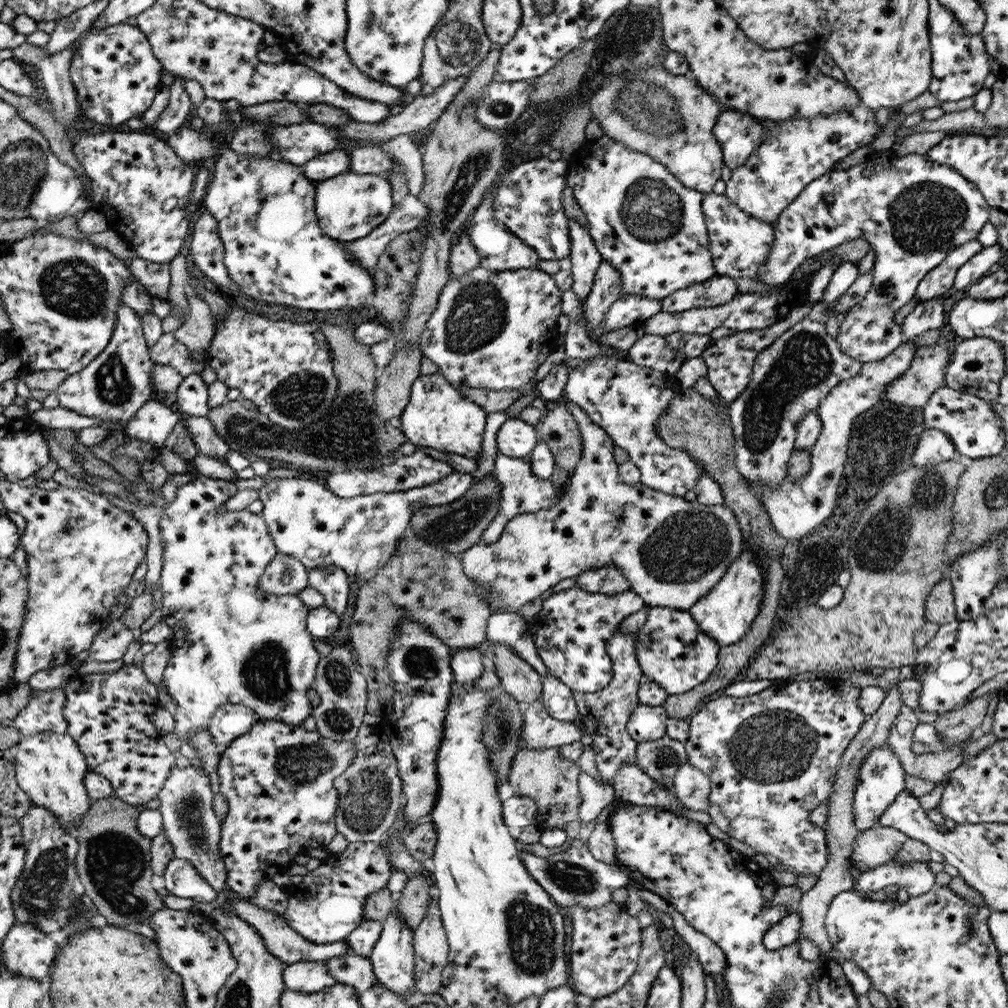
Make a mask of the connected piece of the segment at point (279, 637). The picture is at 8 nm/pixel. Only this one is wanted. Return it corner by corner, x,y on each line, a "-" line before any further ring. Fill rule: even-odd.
198,475
189,483
178,487
174,503
170,503
164,509
164,515
159,521
161,545
163,546
163,566
159,580
160,589
162,590
163,622
174,631
174,638
170,641
172,657
166,666
166,670
164,670
163,684
165,684
167,692
177,701
177,709
174,710
176,722
174,734
181,741
181,747
177,754
190,758
190,764
196,770
203,770
204,768
202,768
201,760
199,759
199,750
193,744
186,742
186,733
190,733
190,731
209,731
209,727
211,726
210,721
215,714
215,710
224,703
247,706
256,711
256,714
261,716
261,720
284,722
288,726
294,727
302,726
304,720
310,714
310,708
312,708
312,704
308,700
308,690
313,688
312,682
315,682
315,677
318,673
318,660
320,660
318,648
314,648
314,636
307,627
307,617
310,610
303,600
298,595
274,595
259,587
260,577
263,576
267,567
278,553
278,547
275,545
274,537
267,527
266,519
262,514
252,513
248,509
218,513
218,508
231,496
234,496
237,491
238,487
232,481

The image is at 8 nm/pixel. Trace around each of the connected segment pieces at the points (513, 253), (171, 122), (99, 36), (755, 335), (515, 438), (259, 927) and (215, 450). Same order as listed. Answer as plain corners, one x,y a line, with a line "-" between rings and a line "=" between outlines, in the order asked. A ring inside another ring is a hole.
502,174
502,178
500,178
500,181
496,184
496,186
494,186
494,188
492,188
492,190
488,191
487,197
484,198
483,200
483,204
479,206
478,209
476,209
475,212
475,216
472,217
472,220
469,222
469,226
466,228
466,233
467,235
470,237
470,243
472,243
472,245
474,245
474,247
476,248
476,251
478,252
478,255
480,255
480,265
482,267
487,267
488,270
518,270
518,269
527,269
527,268
533,268
533,269
537,269
536,265
538,262
540,262
541,258
538,257
538,253
536,253
536,251
530,249
522,240
519,240
517,238
517,236
510,230
505,230
502,227
502,224
499,220
496,220
496,217
493,215
493,202
495,199
495,194
496,191
498,190
498,187
500,187
500,185
502,185
502,180
504,178
504,174
=
174,76
175,81
169,87
171,101
166,111
160,115
159,121
149,129
152,133
160,130
162,133
174,133
178,127
188,124
189,116
192,115
188,108
191,105
190,97
184,89
185,79
181,76
=
127,22
106,28
89,28
78,40
69,68
79,108
95,123
114,128
146,113
162,89
162,63
143,32
=
806,302
799,307
794,307
790,314
777,322
775,325
766,329
754,329
746,331
737,331
719,340
714,340
712,344
702,353
705,365
708,367
707,379
710,385
716,390
716,393
723,402
731,403
736,400
740,394
750,385
752,369
755,363
756,355
767,346
770,346
786,329
802,320
813,309
812,302
=
516,417
508,419
498,430
496,437
500,453
519,459
534,452
539,441
534,426
=
242,898
234,899
229,906
242,920
245,920
254,930
263,938
266,948
271,953
282,959
284,964
294,964
295,962
319,962
322,963
329,958
350,953
349,946
345,940
331,942
330,944
316,944
306,940
301,934
298,934
289,924
288,921
278,913
260,908
252,901
=
182,416
182,421
189,430
198,452
227,460
229,446
218,436
214,425
206,417

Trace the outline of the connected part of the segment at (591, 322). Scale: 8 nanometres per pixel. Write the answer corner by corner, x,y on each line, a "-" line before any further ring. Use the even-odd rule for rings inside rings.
599,259
598,269
585,302
587,326
597,328
610,307
621,297
620,273
607,261

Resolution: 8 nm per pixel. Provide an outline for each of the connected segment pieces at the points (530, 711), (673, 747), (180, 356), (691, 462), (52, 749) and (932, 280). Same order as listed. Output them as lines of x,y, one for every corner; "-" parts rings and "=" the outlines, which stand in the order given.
541,698
523,707
523,738
519,748
548,750
560,748
565,744
580,741
583,732
577,723
552,718
544,710
=
672,738
638,743
635,763
665,788
672,788
676,771
688,763
685,744
=
163,333
159,341
149,349
154,364
168,365
181,372
183,377
191,374
200,374
206,362
193,360
187,346
180,342
174,333
=
608,355
592,357
572,369
564,393
568,400
582,406
592,422
605,430
617,446
628,452
629,460
640,469
644,486
683,497
688,490
693,490
700,475
706,475
705,468
687,450
670,449
655,429
668,403
683,389
674,374
=
46,731
28,738
21,737
12,749
19,788
29,796
33,804
47,808
57,818
61,828
75,824
75,834
79,824
87,817
92,803
84,782
90,764
79,745
67,733
62,735
=
977,238
964,245
960,244
936,268
929,270
928,274
924,275
917,286
915,297
922,302
943,296
947,290
953,287
958,269
982,250
982,244

